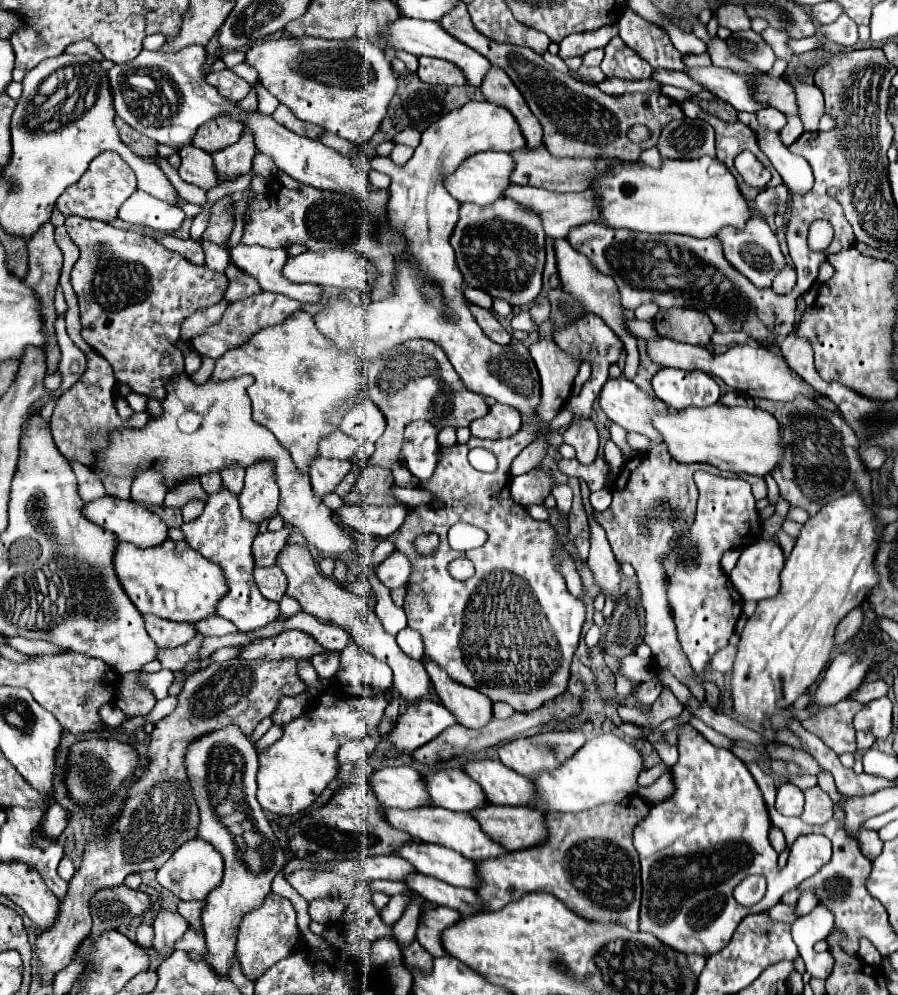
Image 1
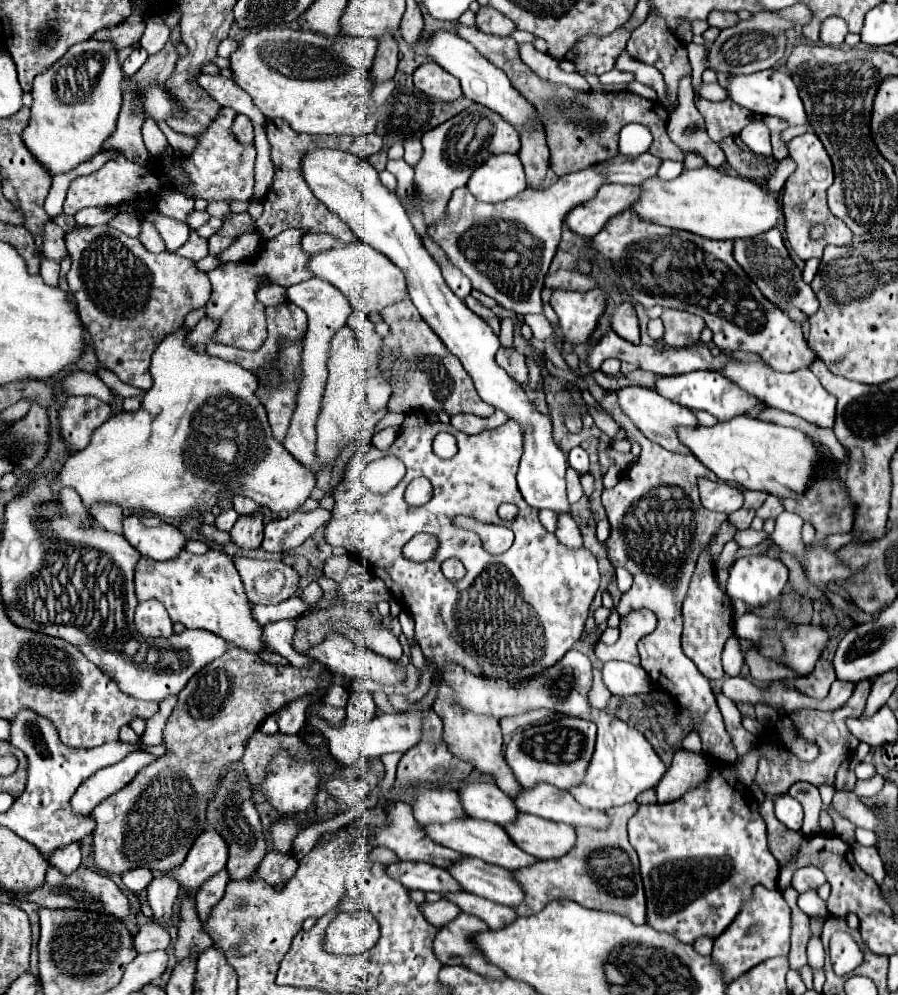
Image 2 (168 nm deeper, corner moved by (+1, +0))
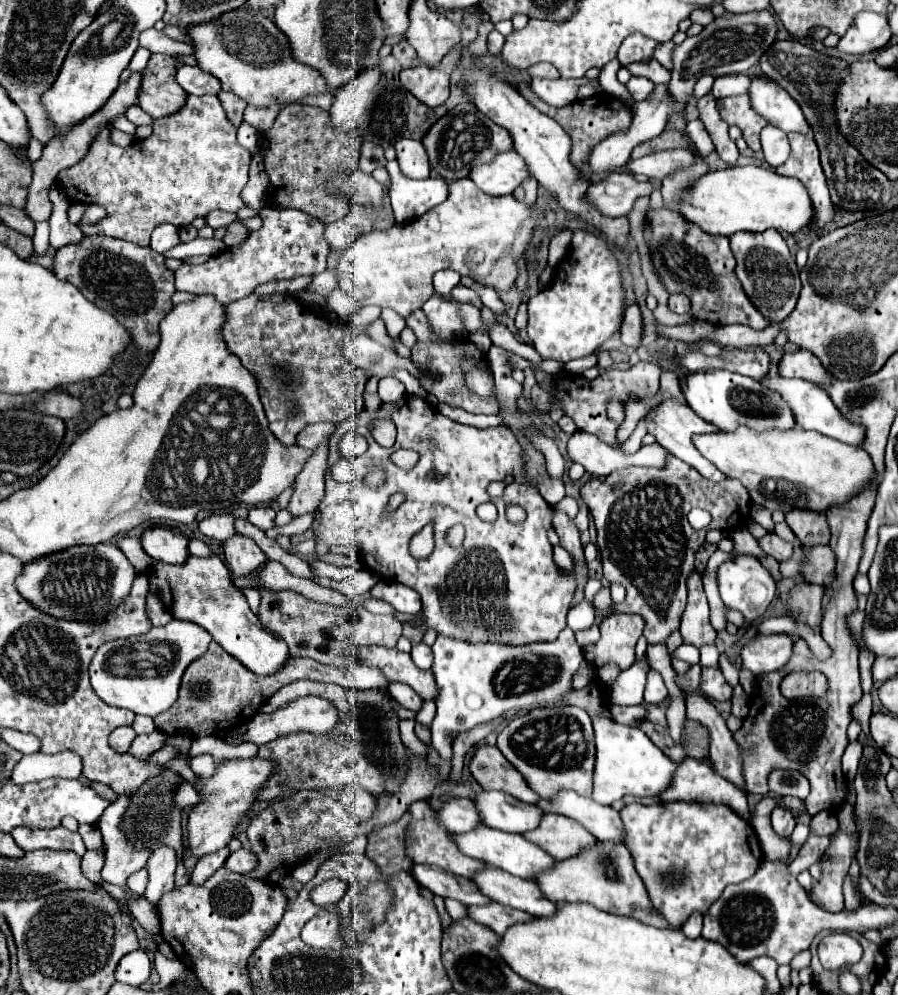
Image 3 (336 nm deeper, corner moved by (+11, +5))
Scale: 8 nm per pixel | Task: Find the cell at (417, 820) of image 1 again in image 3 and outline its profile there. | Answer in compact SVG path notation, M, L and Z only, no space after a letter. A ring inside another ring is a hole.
M482 823L468 833L452 833L450 837L464 855L480 859L486 865L494 865L494 867L504 869L516 877L522 877L522 879L532 879L532 875L536 875L536 871L544 871L554 865L554 859L550 855L546 855L546 851L542 851L538 845L526 841L522 835L494 831Z

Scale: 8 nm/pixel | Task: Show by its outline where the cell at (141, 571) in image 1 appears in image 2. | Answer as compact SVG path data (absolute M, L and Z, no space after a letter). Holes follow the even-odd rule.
M184 550L176 560L166 562L156 562L142 556L134 580L138 602L150 598L162 602L172 622L180 622L186 628L214 632L226 642L232 642L234 646L252 654L272 652L262 640L262 626L256 624L252 616L252 606L242 588L240 574L224 552L210 550L202 556L196 556Z

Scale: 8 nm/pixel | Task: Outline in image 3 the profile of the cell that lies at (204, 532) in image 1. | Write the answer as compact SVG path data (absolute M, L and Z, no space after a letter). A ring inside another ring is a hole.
M210 515L204 521L200 521L200 531L206 537L226 541L230 535L234 535L234 517L232 515Z

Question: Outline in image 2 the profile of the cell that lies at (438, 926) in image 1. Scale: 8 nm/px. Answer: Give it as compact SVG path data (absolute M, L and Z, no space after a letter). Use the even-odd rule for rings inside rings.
M462 912L454 922L442 926L434 940L434 952L442 964L462 964L484 978L506 978L504 972L500 972L494 964L488 964L476 944L468 940L468 936L476 936L476 932L484 930L488 930L488 924Z

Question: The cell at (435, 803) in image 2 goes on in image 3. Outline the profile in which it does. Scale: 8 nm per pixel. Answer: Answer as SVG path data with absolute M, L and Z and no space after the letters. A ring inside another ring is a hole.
M452 797L444 801L442 807L436 809L436 821L452 833L466 833L480 823L472 799L462 797Z

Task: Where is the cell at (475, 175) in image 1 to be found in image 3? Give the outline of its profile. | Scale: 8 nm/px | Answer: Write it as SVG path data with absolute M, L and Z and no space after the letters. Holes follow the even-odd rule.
M514 151L498 153L490 163L476 165L470 171L470 179L488 195L510 195L518 183L530 175L524 159Z

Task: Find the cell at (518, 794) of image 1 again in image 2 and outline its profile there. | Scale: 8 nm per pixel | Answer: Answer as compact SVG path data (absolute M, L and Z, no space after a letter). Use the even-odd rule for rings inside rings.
M538 784L514 800L516 808L526 814L536 814L540 818L564 824L584 824L592 828L608 828L608 816L604 810L584 808L574 800L568 790L560 790L550 784Z

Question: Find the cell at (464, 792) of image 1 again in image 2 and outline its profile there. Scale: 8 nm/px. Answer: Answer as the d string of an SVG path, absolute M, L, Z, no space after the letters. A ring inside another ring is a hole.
M466 784L458 790L458 794L464 810L472 818L488 820L498 826L508 826L518 816L518 808L512 804L512 798L504 794L496 784Z

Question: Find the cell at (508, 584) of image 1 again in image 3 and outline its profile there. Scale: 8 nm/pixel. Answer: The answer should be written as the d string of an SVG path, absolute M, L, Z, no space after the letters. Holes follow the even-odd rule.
M412 395L400 397L396 403L384 403L376 411L376 417L384 417L394 421L398 429L398 437L392 449L380 447L368 427L370 421L374 419L370 413L362 411L360 415L352 417L350 421L342 423L336 427L332 439L330 439L330 453L328 453L328 471L326 471L326 495L318 507L320 513L320 539L330 547L330 545L344 545L344 547L356 547L362 551L364 559L364 569L382 575L384 579L392 579L396 583L402 583L406 587L412 587L420 597L422 597L422 613L416 623L420 629L434 629L436 633L454 637L458 641L468 641L468 643L502 643L502 645L512 645L512 647L522 647L528 643L544 643L544 641L554 641L558 639L558 633L566 627L566 613L572 605L578 581L576 573L564 573L558 569L558 565L552 559L552 545L546 537L546 523L550 521L550 505L542 499L542 495L534 495L534 491L526 491L526 487L518 487L518 475L516 471L522 471L522 459L518 459L520 445L516 437L512 435L510 429L506 427L488 427L488 429L476 429L470 425L460 425L454 423L452 419L444 417L438 413L434 405L430 405L426 399L418 399ZM364 429L364 437L370 443L370 449L362 455L352 459L356 477L352 483L340 483L332 479L332 465L342 459L342 451L338 447L340 437L346 431L360 431ZM398 449L410 449L420 453L420 461L412 469L400 469L390 461L390 455ZM374 461L382 461L382 465L388 471L388 481L380 489L368 489L364 485L364 475L368 465ZM508 475L514 475L514 481L506 485L504 497L492 501L486 493L486 485L492 481L504 481ZM396 491L406 493L406 501L396 509L388 511L388 497ZM492 501L498 507L498 519L494 523L484 523L476 515L476 507L480 503ZM508 503L520 505L526 509L526 521L520 525L512 525L504 517L504 509ZM434 521L434 551L426 559L416 559L410 553L410 539L426 525ZM462 523L466 527L466 539L462 547L452 549L446 545L444 535L446 531Z

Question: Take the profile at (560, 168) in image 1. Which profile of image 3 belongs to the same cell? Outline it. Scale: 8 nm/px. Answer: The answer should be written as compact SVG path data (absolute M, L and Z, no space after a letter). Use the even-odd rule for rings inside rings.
M674 149L674 151L656 151L640 159L630 159L626 163L626 169L632 175L644 173L648 177L662 179L670 175L670 171L686 165L690 165L690 153L686 149Z

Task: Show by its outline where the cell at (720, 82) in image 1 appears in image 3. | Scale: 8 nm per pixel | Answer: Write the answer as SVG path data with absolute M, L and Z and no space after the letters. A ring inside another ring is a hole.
M752 77L750 89L750 105L752 109L762 115L770 125L780 127L782 131L798 131L808 135L810 127L806 127L806 119L802 115L802 109L778 83L766 77Z

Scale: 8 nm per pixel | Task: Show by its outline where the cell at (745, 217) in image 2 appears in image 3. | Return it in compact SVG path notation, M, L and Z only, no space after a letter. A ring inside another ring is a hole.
M748 165L710 171L692 181L692 185L680 195L678 213L710 235L730 237L738 231L764 231L770 227L796 233L812 221L814 211L806 187L798 179Z

